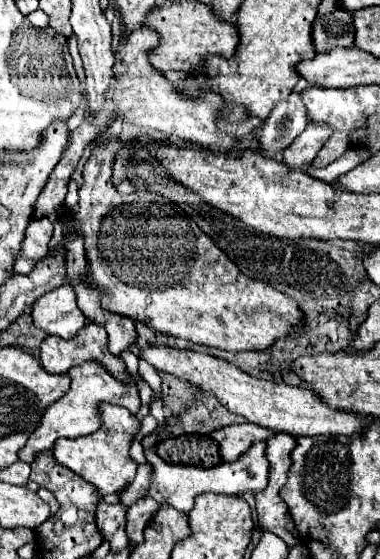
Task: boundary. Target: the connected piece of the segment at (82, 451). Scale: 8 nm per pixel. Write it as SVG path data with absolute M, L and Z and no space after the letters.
M102 403L100 405L100 417L104 425L84 437L76 439L58 439L52 453L56 457L56 463L68 467L76 475L80 475L84 481L88 481L100 497L106 497L110 493L120 493L124 491L136 475L138 463L130 457L130 447L140 431L140 419L132 415L128 409L112 403Z

